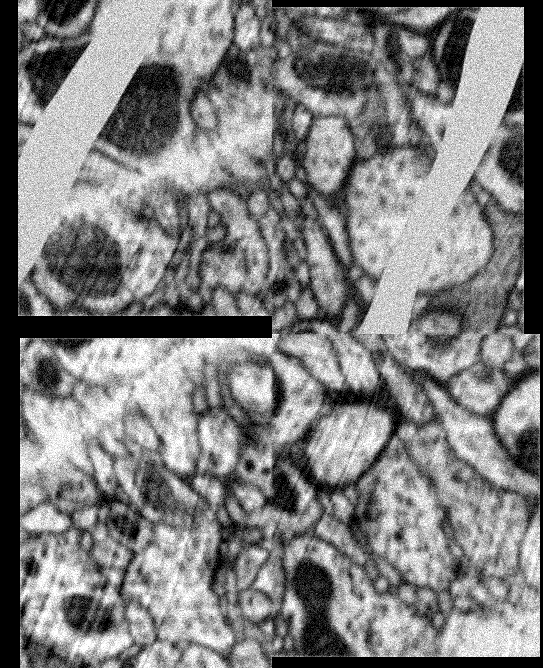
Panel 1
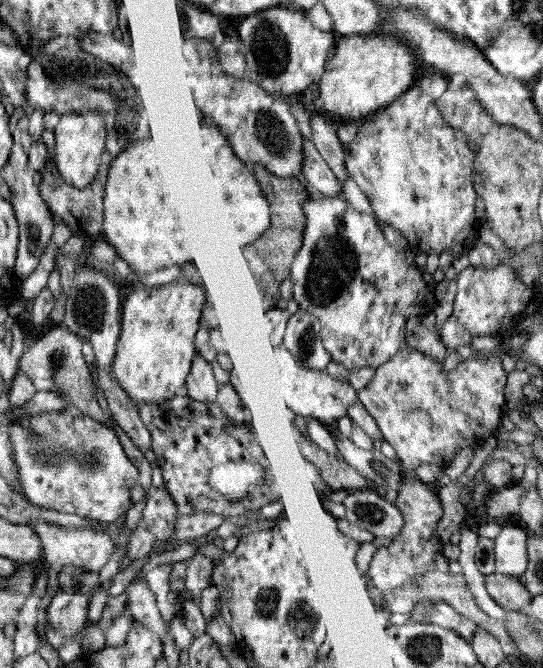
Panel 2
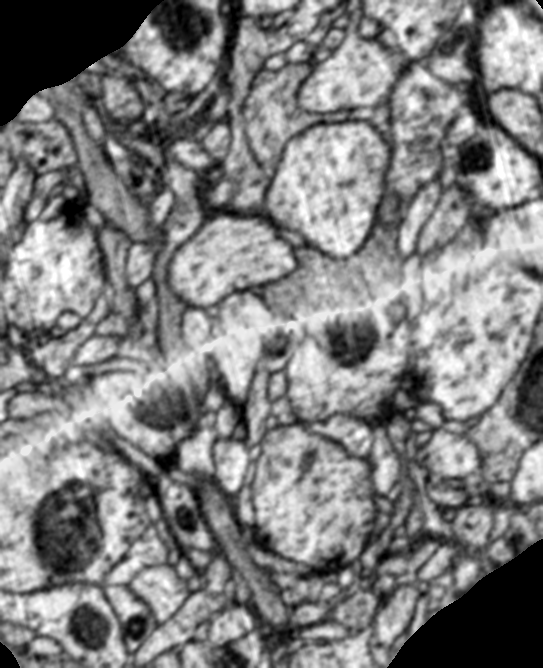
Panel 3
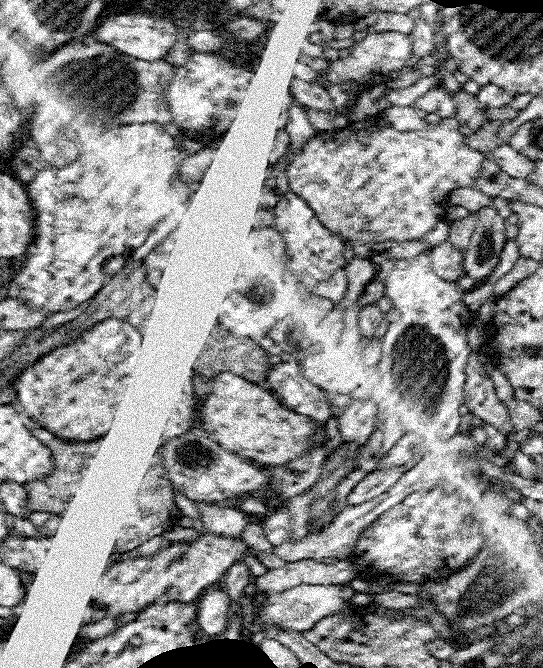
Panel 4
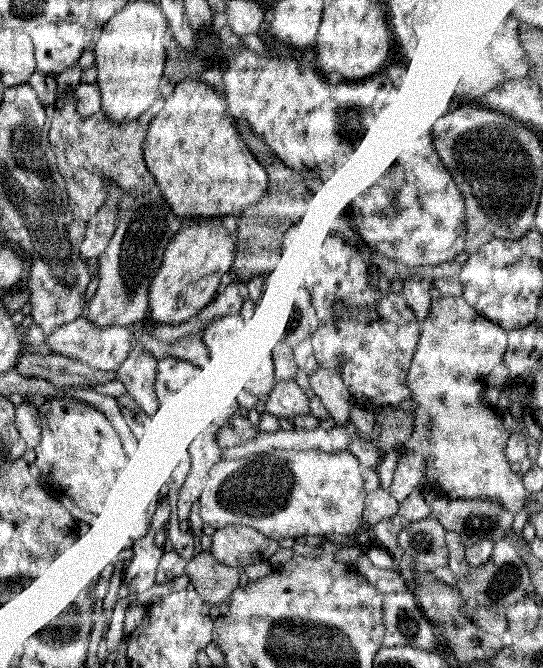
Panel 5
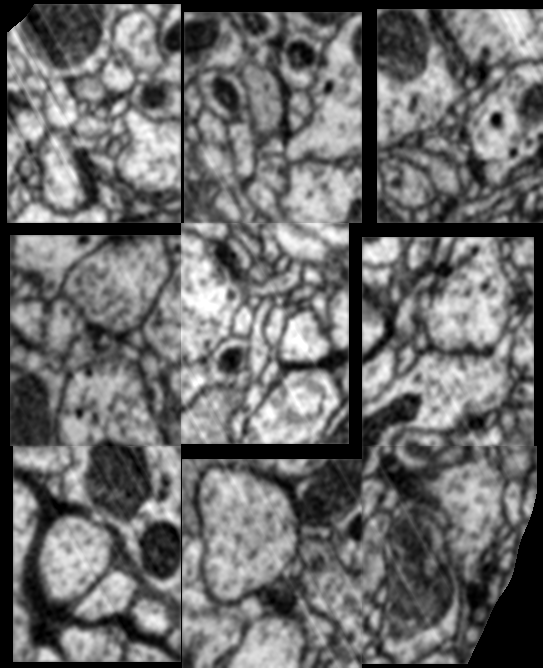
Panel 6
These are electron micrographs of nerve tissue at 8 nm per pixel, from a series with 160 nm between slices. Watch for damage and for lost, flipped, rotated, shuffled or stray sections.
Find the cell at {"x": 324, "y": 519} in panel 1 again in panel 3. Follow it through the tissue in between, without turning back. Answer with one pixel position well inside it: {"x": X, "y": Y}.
{"x": 422, "y": 205}

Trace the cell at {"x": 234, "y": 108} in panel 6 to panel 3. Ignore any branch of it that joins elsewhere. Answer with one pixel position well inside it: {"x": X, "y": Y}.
{"x": 181, "y": 507}

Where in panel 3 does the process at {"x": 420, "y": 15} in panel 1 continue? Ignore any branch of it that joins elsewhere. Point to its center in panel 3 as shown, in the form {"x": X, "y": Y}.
{"x": 520, "y": 116}

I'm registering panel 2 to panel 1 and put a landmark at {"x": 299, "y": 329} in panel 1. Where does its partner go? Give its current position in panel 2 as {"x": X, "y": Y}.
{"x": 59, "y": 335}

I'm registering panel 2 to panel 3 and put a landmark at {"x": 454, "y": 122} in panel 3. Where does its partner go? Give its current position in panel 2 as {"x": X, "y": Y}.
{"x": 233, "y": 48}

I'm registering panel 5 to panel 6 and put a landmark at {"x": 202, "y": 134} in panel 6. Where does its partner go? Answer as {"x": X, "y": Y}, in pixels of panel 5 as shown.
{"x": 441, "y": 508}

